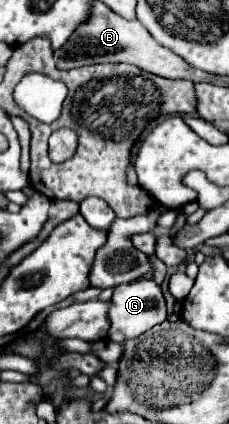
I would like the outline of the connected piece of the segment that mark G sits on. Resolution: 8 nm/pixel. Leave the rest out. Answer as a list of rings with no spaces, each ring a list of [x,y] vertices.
[[[139,279],[139,281],[115,287],[115,293],[113,293],[111,301],[113,301],[113,309],[109,311],[111,329],[107,333],[107,339],[117,341],[117,343],[123,343],[125,339],[139,337],[141,333],[145,333],[153,325],[157,325],[157,323],[167,319],[163,293],[161,293],[159,285],[153,279]]]

